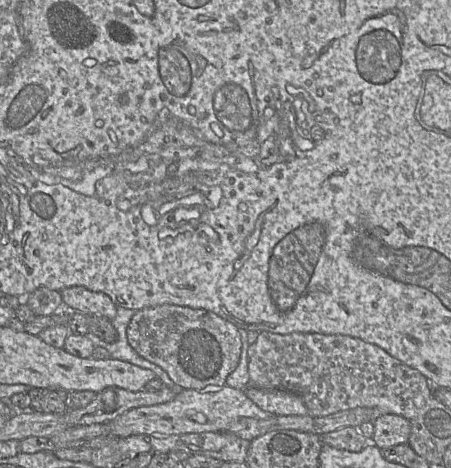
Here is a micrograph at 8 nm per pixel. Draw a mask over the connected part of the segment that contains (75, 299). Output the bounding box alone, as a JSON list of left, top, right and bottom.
[60,286,117,320]

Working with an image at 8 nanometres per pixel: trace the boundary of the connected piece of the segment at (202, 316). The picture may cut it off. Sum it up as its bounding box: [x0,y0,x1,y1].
[127,304,241,390]

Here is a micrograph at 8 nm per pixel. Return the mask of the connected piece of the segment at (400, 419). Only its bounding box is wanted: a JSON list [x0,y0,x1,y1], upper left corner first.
[371,414,411,449]

